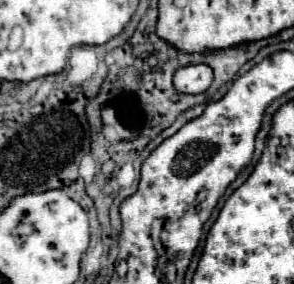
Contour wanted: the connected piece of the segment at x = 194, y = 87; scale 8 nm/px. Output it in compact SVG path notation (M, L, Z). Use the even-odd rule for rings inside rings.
M208 65L180 67L174 75L174 87L182 93L204 93L212 83L212 69Z

